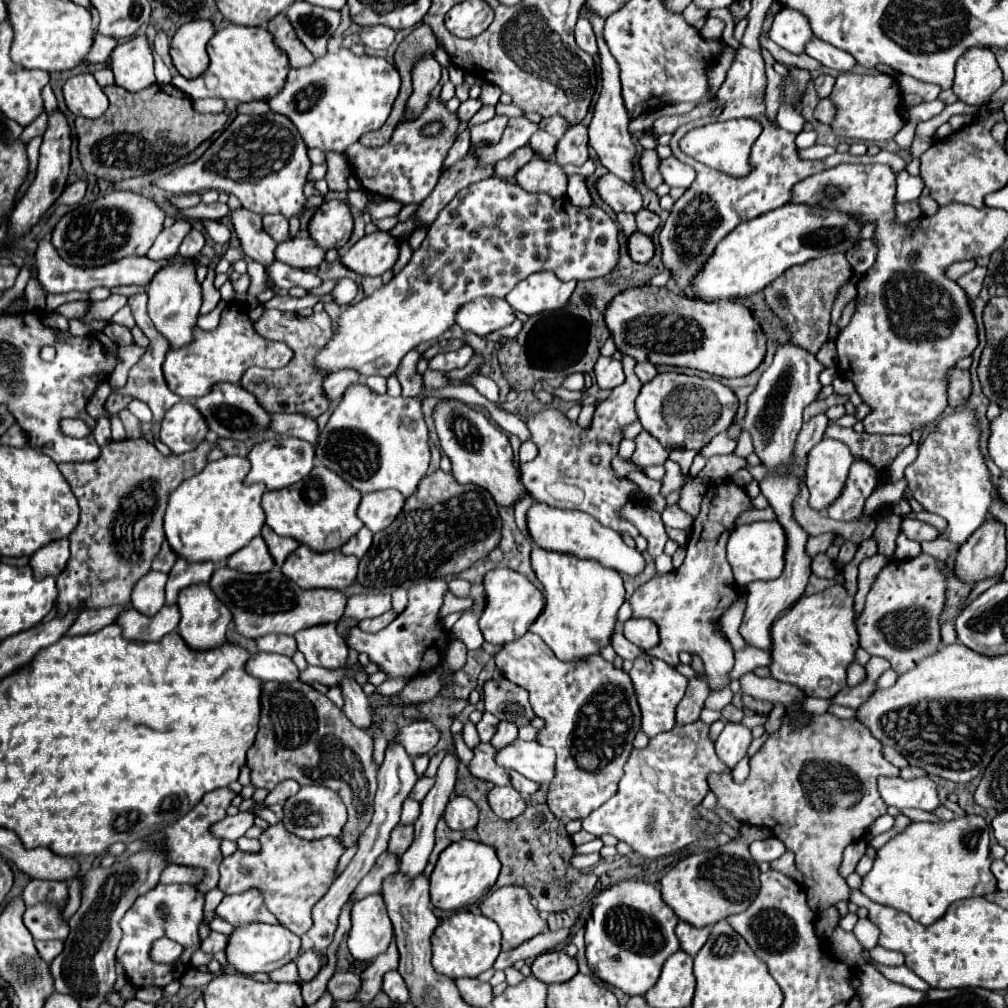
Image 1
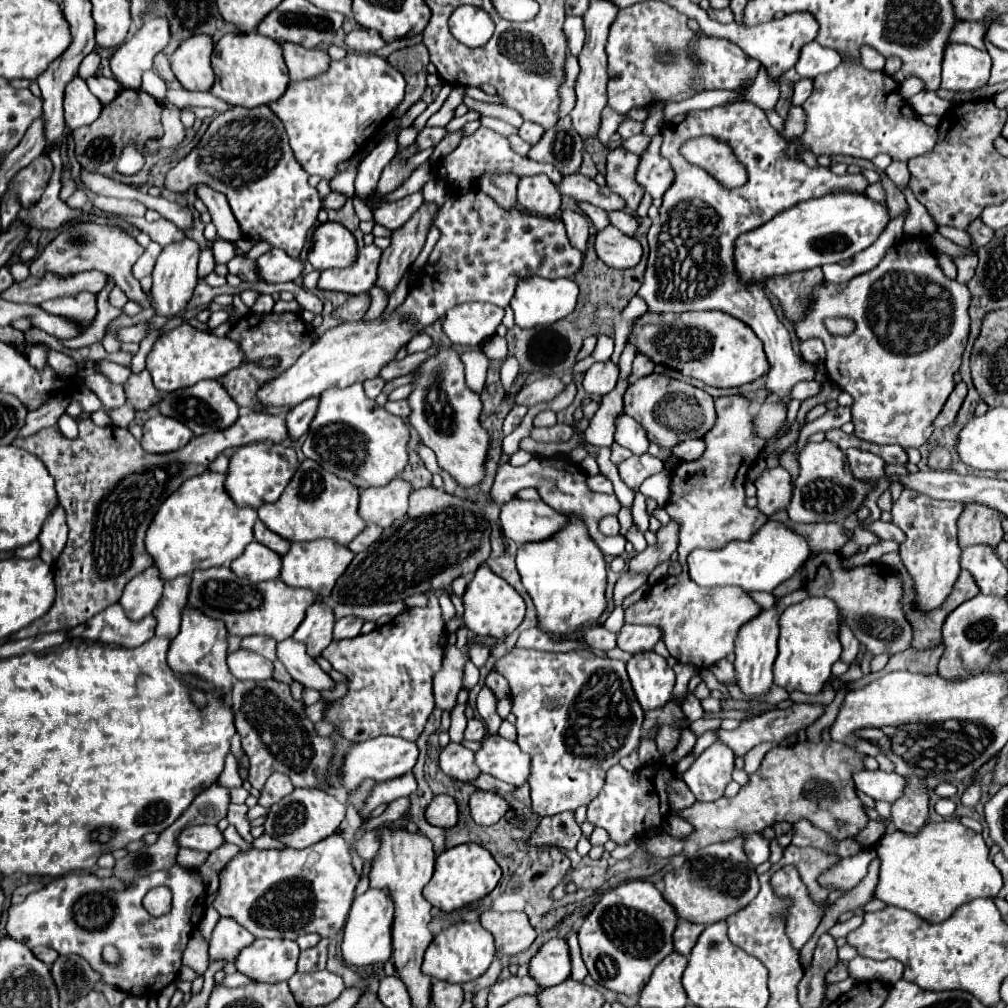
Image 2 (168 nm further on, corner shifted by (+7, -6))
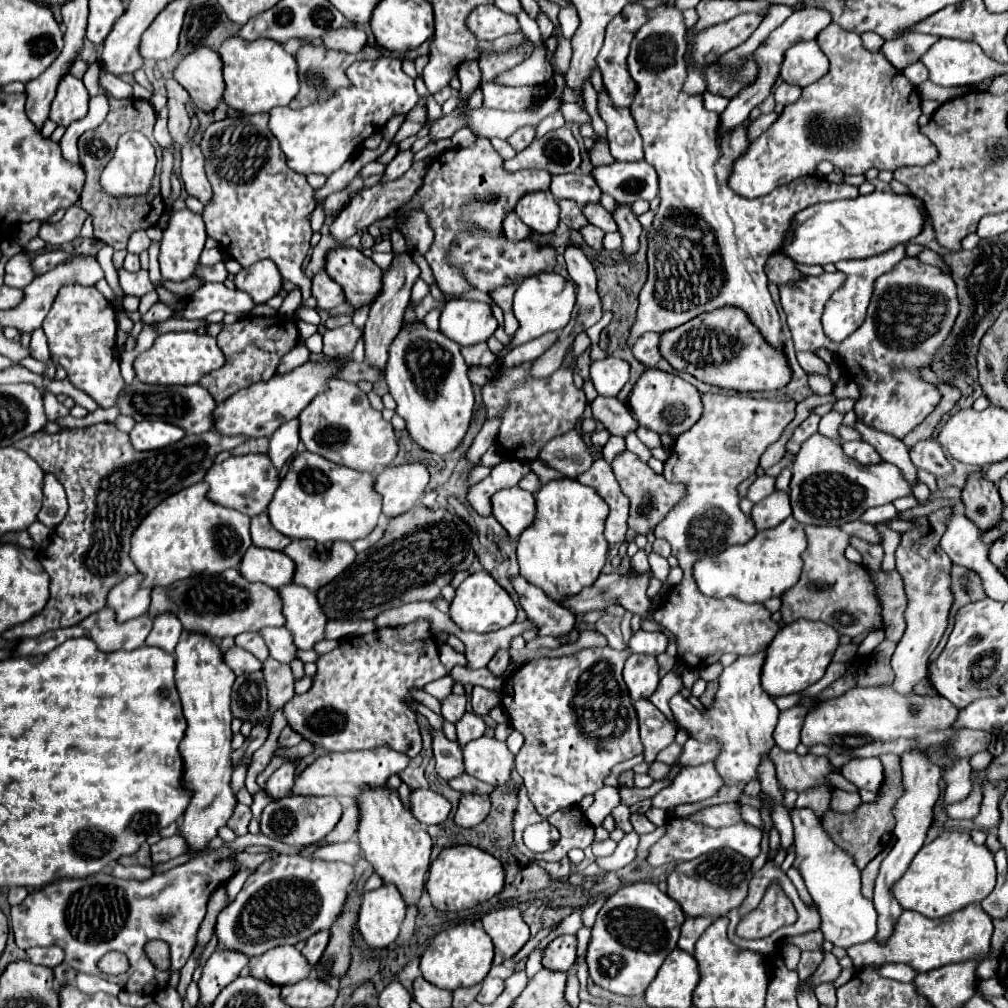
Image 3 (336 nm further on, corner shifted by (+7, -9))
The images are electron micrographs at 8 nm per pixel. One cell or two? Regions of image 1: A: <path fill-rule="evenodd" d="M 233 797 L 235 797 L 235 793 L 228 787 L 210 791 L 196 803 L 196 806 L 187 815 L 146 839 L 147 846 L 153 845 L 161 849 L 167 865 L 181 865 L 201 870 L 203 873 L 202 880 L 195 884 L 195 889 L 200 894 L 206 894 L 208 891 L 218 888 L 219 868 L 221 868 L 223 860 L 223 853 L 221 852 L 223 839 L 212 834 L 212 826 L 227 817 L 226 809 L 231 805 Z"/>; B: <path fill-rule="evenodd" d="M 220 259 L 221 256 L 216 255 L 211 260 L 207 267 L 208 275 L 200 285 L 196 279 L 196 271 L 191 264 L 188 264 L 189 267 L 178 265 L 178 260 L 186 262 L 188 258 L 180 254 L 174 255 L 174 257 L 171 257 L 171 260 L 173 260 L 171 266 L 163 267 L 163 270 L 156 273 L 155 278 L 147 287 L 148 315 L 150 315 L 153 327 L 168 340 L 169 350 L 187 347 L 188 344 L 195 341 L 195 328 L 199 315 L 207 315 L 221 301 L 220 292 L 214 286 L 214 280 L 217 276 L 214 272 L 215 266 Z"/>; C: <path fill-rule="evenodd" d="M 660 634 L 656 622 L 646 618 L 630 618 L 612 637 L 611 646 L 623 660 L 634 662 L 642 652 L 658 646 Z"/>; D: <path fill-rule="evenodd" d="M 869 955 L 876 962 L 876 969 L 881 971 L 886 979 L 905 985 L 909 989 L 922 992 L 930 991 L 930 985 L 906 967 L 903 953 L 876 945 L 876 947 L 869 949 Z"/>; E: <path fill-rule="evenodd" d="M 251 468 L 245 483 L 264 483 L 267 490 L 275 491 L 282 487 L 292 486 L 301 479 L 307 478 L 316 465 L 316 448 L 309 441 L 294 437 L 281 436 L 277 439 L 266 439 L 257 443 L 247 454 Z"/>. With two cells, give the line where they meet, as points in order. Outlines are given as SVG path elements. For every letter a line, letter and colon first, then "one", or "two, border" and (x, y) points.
A: one
B: two, border (201, 285), (201, 300), (199, 314)
C: two, border (621, 628), (622, 633), (643, 651)
D: two, border (876, 963), (889, 966), (904, 964)
E: one

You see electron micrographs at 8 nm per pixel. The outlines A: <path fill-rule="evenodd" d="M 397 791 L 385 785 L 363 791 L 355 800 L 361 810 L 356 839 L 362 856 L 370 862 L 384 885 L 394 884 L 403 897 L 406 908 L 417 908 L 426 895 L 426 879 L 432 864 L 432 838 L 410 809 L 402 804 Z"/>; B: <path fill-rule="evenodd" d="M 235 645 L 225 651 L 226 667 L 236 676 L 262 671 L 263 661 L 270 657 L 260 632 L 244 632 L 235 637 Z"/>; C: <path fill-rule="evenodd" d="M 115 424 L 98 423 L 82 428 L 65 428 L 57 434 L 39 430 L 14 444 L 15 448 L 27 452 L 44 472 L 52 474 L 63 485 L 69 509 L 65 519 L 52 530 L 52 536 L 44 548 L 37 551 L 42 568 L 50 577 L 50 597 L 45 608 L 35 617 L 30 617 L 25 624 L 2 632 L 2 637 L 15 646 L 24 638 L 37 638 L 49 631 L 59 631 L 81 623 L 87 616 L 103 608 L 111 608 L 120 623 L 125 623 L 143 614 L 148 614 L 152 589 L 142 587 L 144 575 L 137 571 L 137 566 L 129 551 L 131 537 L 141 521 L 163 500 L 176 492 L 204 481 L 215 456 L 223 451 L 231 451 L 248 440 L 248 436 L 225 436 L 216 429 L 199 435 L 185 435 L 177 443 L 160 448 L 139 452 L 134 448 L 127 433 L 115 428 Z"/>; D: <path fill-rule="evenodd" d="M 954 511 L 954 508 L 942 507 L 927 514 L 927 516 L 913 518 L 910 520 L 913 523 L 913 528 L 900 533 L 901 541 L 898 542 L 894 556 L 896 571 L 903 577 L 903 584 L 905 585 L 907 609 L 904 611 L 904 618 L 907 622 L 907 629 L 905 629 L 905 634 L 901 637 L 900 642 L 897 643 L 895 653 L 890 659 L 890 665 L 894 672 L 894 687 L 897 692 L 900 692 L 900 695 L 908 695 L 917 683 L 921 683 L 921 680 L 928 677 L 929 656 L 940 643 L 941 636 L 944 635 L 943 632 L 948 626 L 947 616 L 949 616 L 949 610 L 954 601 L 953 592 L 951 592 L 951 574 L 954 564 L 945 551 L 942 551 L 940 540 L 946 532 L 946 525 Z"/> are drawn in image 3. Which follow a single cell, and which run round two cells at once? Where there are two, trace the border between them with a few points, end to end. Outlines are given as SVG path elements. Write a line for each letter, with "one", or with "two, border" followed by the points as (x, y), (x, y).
A: one
B: two, border (235, 645), (250, 651), (261, 663)
C: two, border (137, 572), (127, 575), (108, 591), (105, 596), (106, 606)
D: one

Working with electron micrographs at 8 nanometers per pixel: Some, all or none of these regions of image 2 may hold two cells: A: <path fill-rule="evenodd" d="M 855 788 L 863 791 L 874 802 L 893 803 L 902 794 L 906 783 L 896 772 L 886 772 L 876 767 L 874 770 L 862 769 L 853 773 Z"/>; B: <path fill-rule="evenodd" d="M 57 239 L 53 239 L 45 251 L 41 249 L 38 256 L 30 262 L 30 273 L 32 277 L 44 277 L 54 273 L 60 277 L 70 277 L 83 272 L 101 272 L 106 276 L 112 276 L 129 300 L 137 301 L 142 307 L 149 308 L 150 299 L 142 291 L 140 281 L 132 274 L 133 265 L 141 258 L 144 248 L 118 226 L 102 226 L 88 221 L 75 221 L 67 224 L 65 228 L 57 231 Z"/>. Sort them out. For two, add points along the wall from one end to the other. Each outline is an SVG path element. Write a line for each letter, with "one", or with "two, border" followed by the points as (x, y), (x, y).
A: one
B: one

